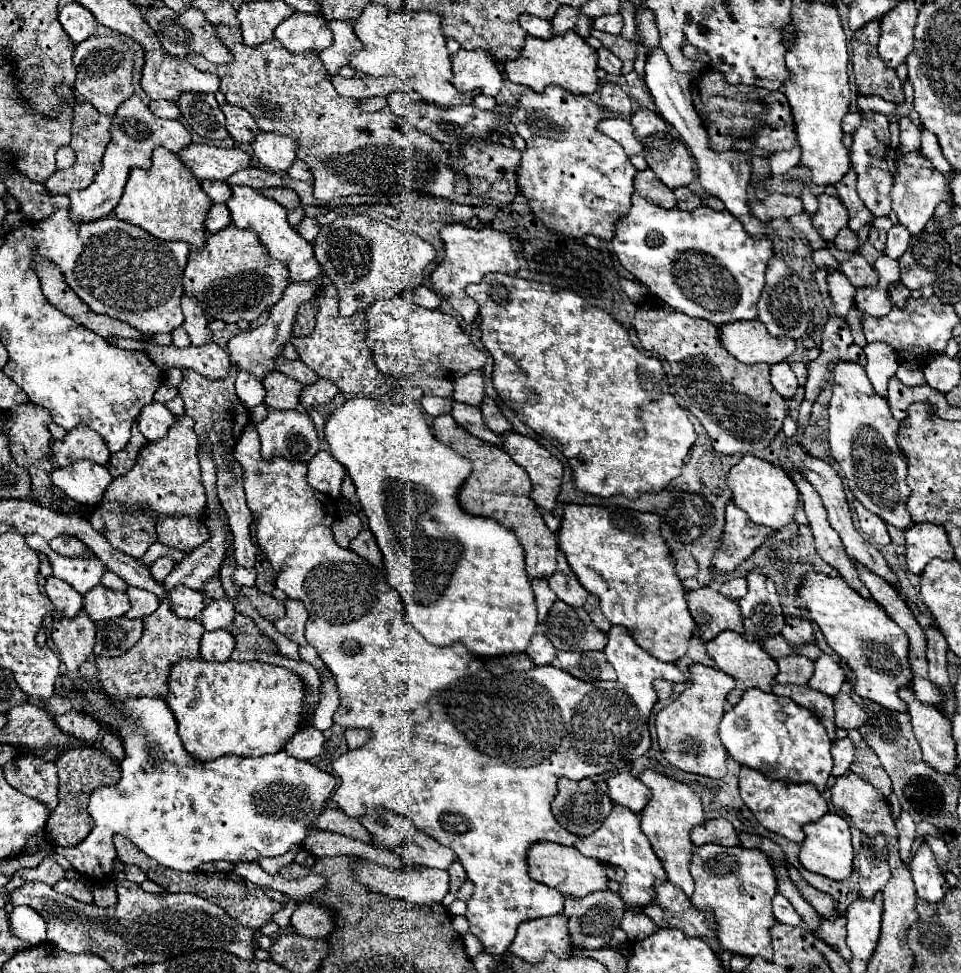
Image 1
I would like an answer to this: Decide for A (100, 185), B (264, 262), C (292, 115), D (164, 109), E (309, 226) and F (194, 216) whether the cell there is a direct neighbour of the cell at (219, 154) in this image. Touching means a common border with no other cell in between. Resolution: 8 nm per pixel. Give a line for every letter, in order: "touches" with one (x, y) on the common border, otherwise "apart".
A: touches (185, 148)
B: apart
C: apart
D: apart
E: apart
F: touches (188, 167)

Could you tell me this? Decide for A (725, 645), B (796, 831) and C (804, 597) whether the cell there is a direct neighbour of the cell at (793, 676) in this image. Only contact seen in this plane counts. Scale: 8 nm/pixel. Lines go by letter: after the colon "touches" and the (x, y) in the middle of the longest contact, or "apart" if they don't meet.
A: touches (778, 670)
B: apart
C: apart

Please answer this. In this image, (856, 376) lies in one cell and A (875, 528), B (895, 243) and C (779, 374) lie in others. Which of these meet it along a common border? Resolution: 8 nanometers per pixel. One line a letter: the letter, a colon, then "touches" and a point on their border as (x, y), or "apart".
A: touches (870, 510)
B: apart
C: apart

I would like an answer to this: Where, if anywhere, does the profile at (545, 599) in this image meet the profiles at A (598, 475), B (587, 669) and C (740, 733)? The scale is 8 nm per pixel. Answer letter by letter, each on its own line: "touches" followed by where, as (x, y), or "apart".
A: apart
B: apart
C: apart

